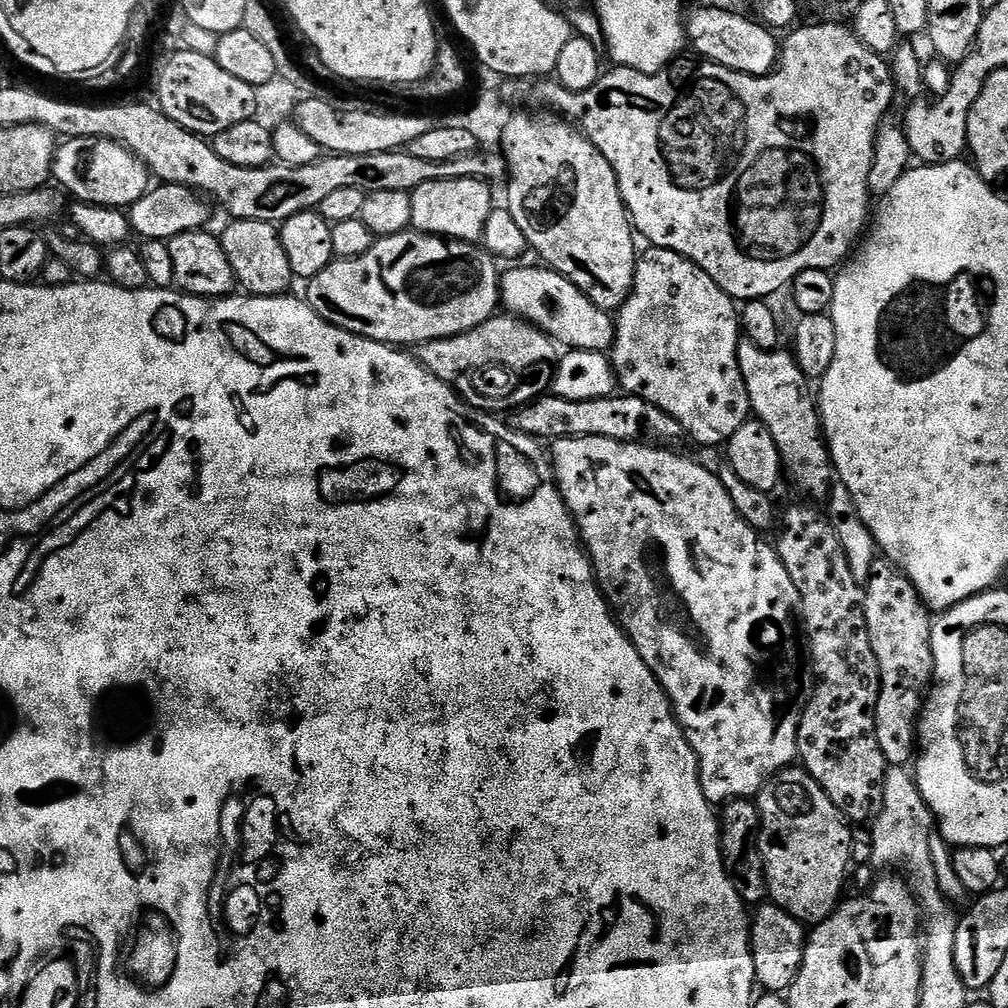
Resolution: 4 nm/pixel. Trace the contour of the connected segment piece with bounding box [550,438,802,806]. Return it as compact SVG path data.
M566 438L551 441L550 444L556 485L560 488L566 506L572 511L584 550L592 561L600 591L604 593L609 608L618 614L618 623L638 650L642 662L650 666L663 686L664 693L668 695L672 710L676 713L676 721L683 728L684 737L690 742L696 761L700 764L702 794L706 794L712 805L723 806L733 800L755 797L771 776L789 767L797 759L796 739L802 708L799 703L792 703L796 700L796 667L800 664L800 648L802 652L802 644L798 639L800 595L775 547L769 541L767 544L765 537L751 528L734 510L734 502L730 502L730 494L726 494L719 475L703 468L698 461L679 456L678 453L676 450L653 448L651 444L627 444L610 438Z

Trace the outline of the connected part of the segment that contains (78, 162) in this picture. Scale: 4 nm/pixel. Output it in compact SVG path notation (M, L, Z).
M106 138L65 139L56 149L52 175L61 189L69 197L73 196L73 201L103 208L128 210L150 189L147 166L117 140Z

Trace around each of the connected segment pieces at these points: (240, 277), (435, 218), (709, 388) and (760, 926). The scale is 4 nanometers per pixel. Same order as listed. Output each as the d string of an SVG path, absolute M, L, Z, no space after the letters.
M232 220L225 226L224 232L219 233L220 245L222 250L226 250L226 258L234 270L237 285L245 293L254 296L283 296L291 289L288 287L294 283L294 277L280 233L281 229L277 225L257 220Z
M481 179L428 181L410 192L411 227L446 240L479 241L484 234L486 218L490 218L494 207L491 190Z
M651 246L645 247L645 249L645 252L643 249L639 253L636 261L632 293L626 298L626 302L614 316L616 340L610 349L610 359L612 370L616 374L616 383L627 395L642 398L646 402L658 406L658 410L666 410L666 414L670 414L670 418L674 418L674 422L683 426L685 437L689 441L697 440L700 444L727 445L728 439L734 434L734 430L738 430L738 426L742 426L750 418L752 410L752 403L748 397L748 387L742 378L742 370L738 362L738 346L742 339L742 329L737 301L723 292L718 286L718 282L714 282L714 278L710 278L710 274L706 274L706 270L702 270L682 254L678 254L674 250Z
M771 902L759 905L750 920L750 950L754 958L757 985L768 994L787 993L794 978L798 978L807 944L808 932L798 918Z

